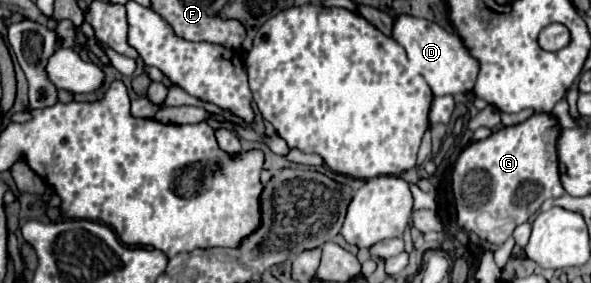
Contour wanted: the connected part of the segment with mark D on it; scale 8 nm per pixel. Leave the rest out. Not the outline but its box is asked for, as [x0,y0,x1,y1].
[393,16,479,96]

